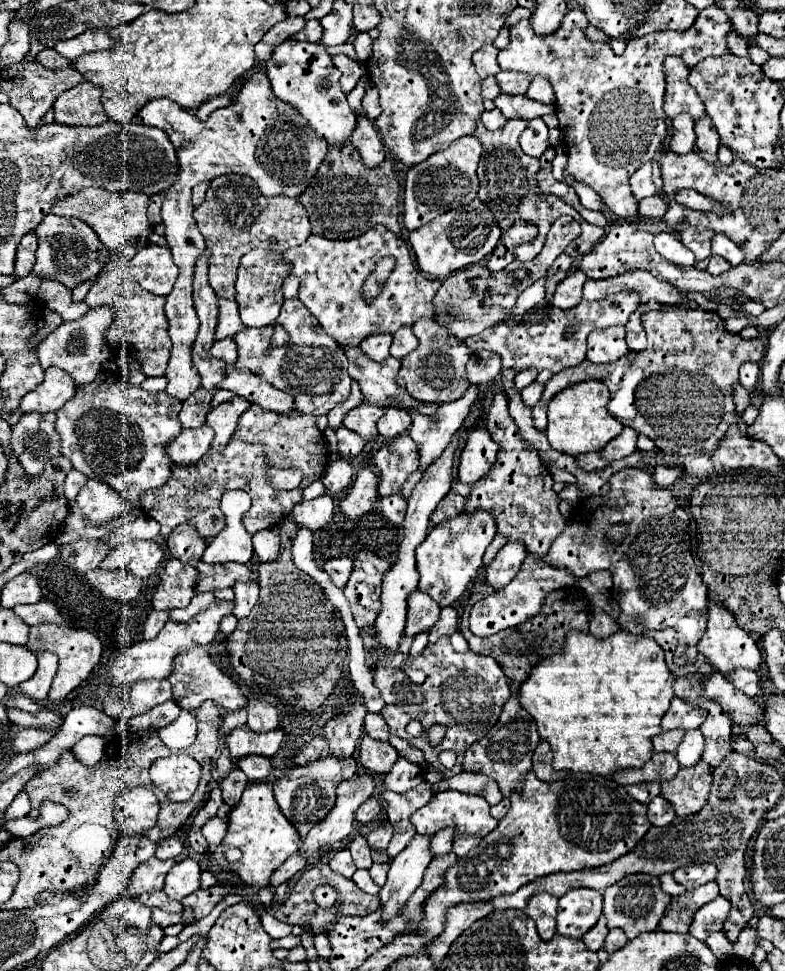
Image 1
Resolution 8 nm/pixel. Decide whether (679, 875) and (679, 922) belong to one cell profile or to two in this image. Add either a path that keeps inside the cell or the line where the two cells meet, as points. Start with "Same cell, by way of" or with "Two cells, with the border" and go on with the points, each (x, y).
Two cells, with the border (686, 890), (693, 890), (699, 888), (700, 886), (703, 886), (704, 884), (707, 884), (708, 882), (715, 881)

